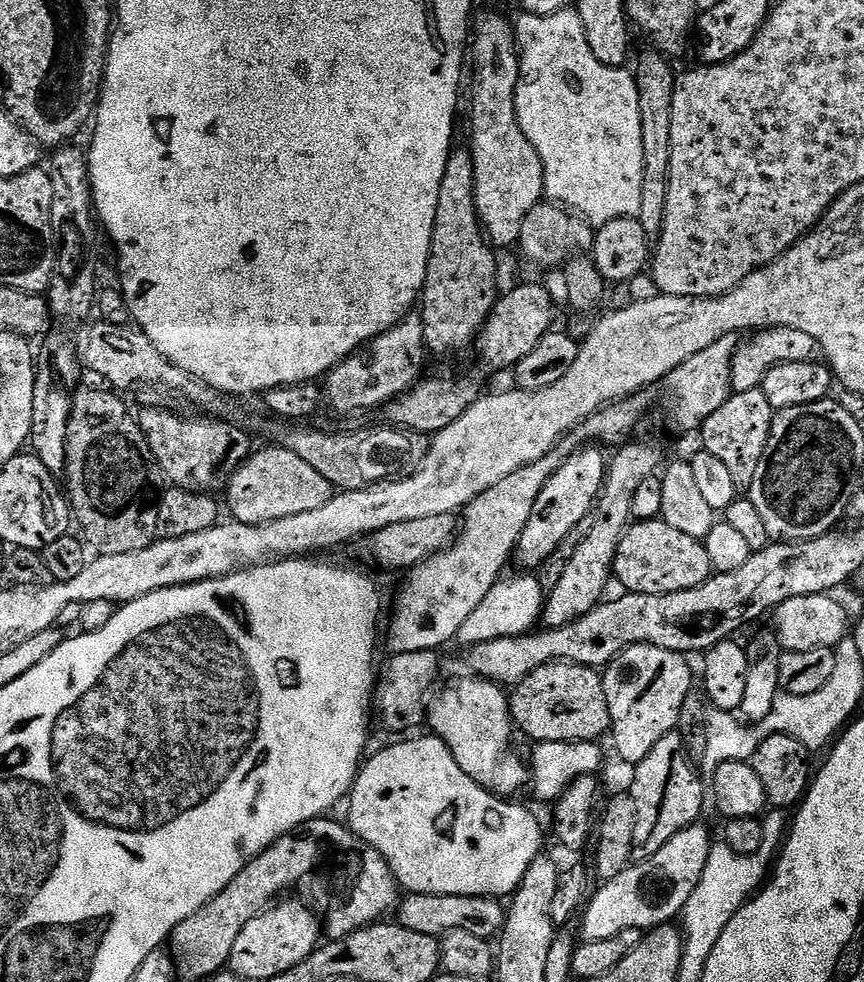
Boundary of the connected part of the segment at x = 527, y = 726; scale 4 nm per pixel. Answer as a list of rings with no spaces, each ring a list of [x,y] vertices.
[[[557,662],[547,664],[534,670],[528,677],[515,685],[510,692],[512,705],[512,722],[532,739],[532,742],[574,742],[575,740],[601,739],[600,735],[607,733],[612,727],[610,706],[606,702],[603,675],[595,668],[587,668],[581,664],[565,664]]]

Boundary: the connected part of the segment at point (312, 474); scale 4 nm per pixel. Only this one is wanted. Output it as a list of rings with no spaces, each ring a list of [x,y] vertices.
[[[279,446],[253,451],[237,468],[232,481],[226,486],[231,519],[237,524],[265,524],[278,518],[290,518],[290,514],[302,514],[302,510],[318,510],[331,500],[334,489],[314,466],[302,462],[298,454]]]

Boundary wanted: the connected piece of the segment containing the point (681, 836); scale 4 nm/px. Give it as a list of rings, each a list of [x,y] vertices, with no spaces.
[[[700,822],[689,825],[649,860],[633,863],[622,870],[618,878],[603,881],[583,909],[583,939],[614,938],[614,934],[622,934],[626,930],[651,930],[675,921],[683,913],[686,902],[690,902],[690,894],[694,894],[694,886],[698,886],[698,878],[702,878],[702,870],[706,870],[706,858],[710,858],[714,845],[714,838],[702,825]]]

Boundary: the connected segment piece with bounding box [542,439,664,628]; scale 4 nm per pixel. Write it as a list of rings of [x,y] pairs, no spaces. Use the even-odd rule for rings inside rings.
[[[635,440],[617,447],[613,451],[616,453],[610,456],[600,499],[597,500],[594,515],[587,525],[588,533],[581,538],[580,545],[565,562],[552,593],[550,591],[547,593],[542,620],[549,628],[562,628],[567,624],[573,624],[605,599],[604,591],[608,588],[608,580],[610,584],[614,576],[612,567],[616,551],[622,542],[624,531],[633,523],[634,493],[638,490],[638,486],[642,486],[642,482],[646,482],[646,478],[657,475],[661,467],[660,459],[664,456],[663,450],[658,445]]]

